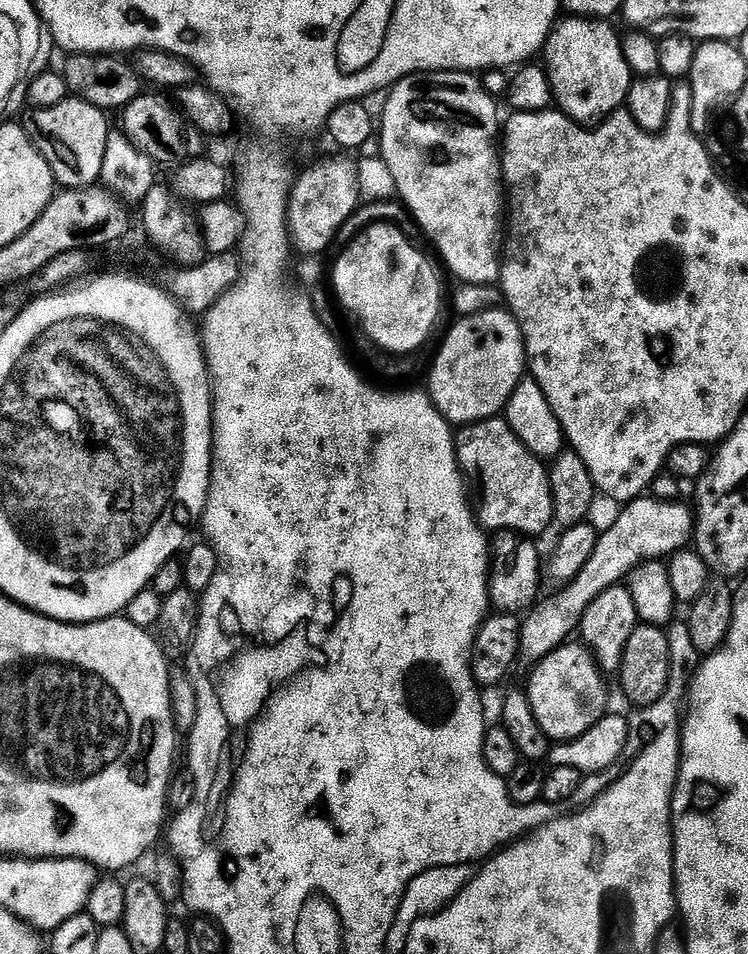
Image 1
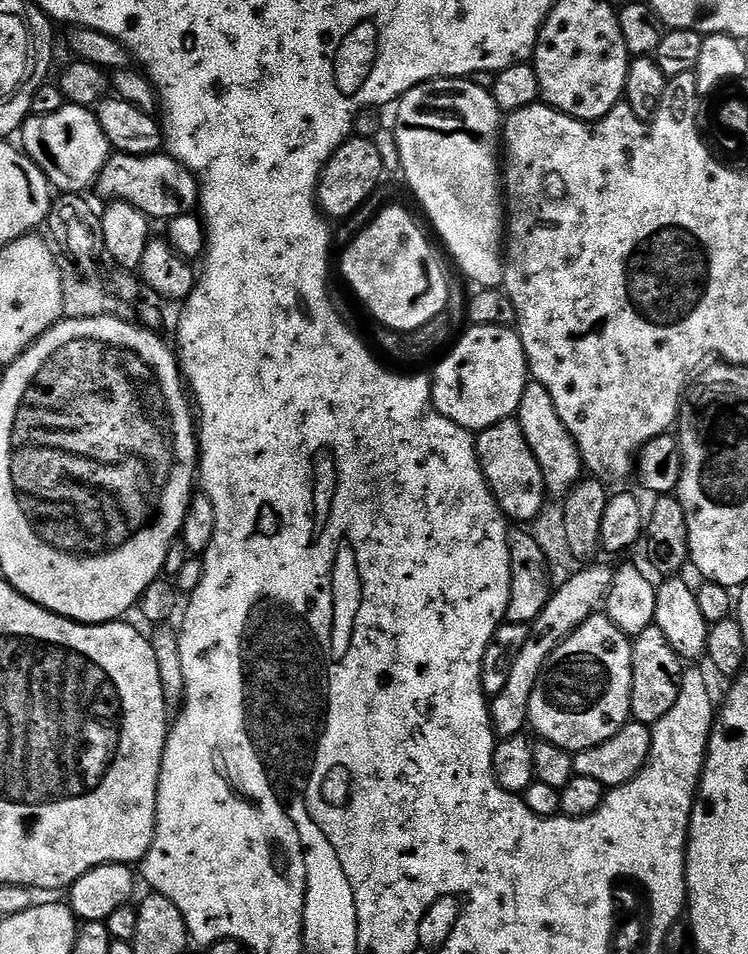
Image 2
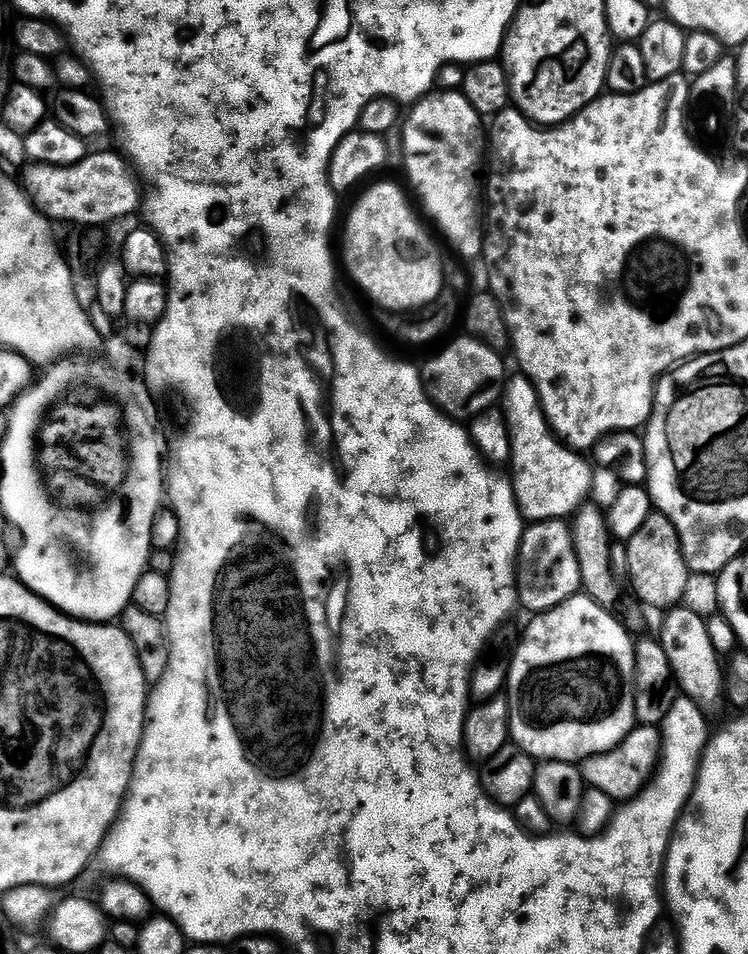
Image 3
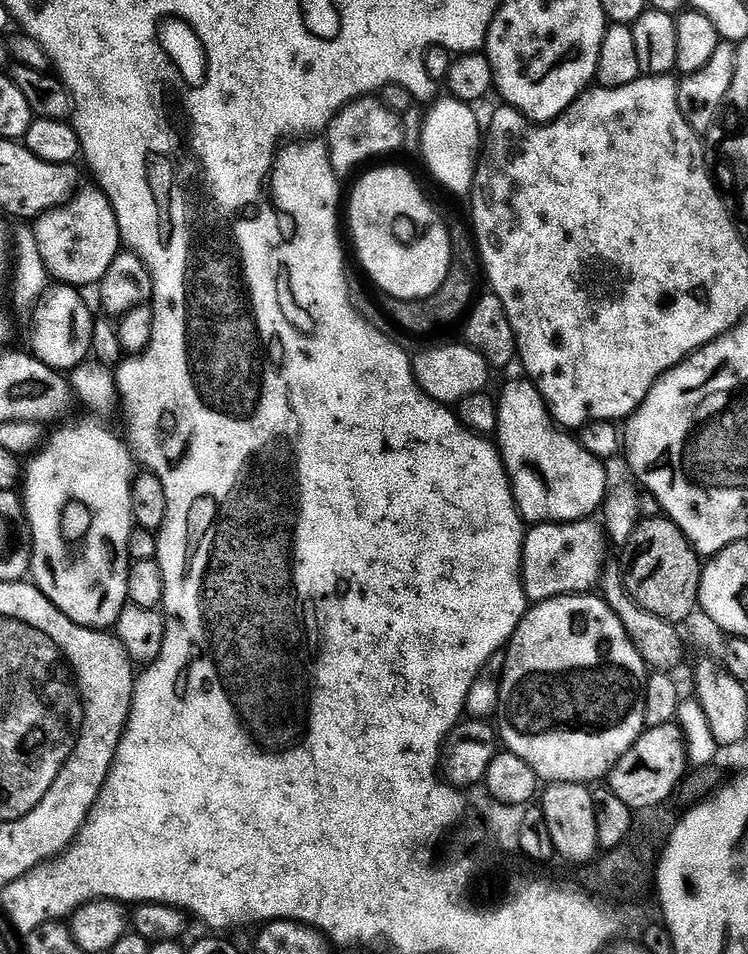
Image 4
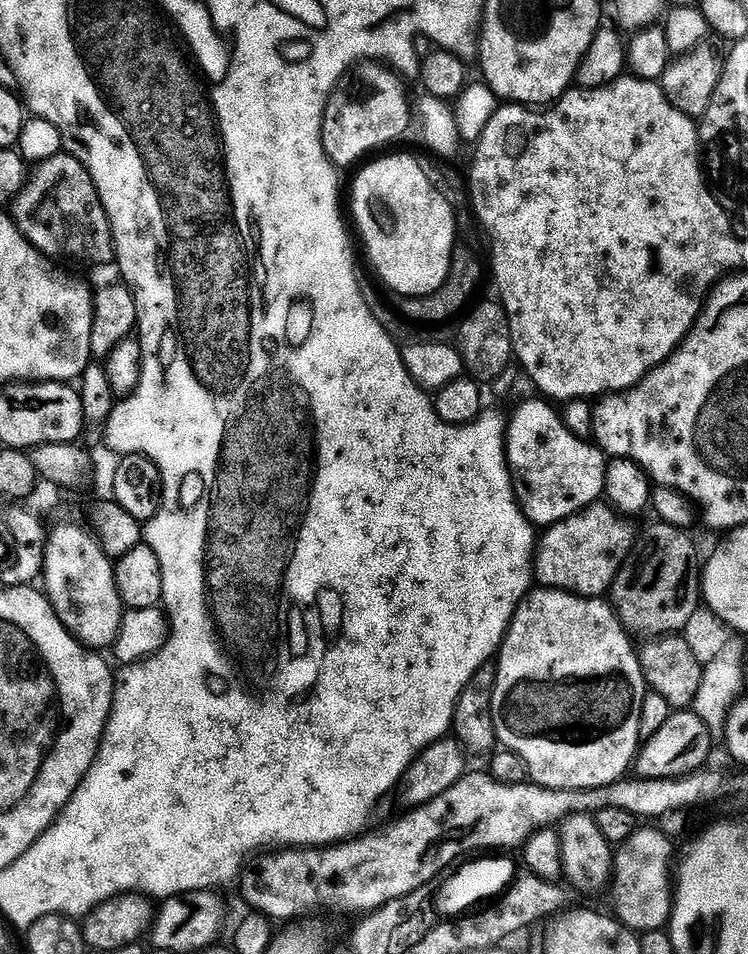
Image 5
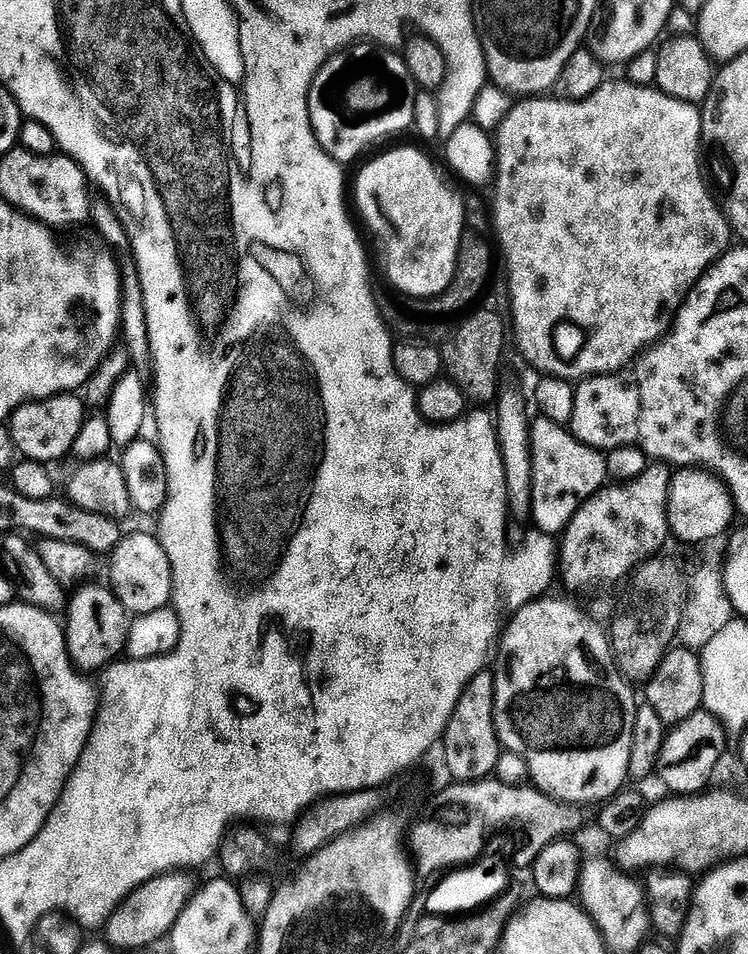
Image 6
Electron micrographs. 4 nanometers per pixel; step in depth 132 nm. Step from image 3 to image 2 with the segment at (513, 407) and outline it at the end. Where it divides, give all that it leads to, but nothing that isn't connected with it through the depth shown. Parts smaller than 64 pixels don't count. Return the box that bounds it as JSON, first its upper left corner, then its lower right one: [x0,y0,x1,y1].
[516,380,582,493]

